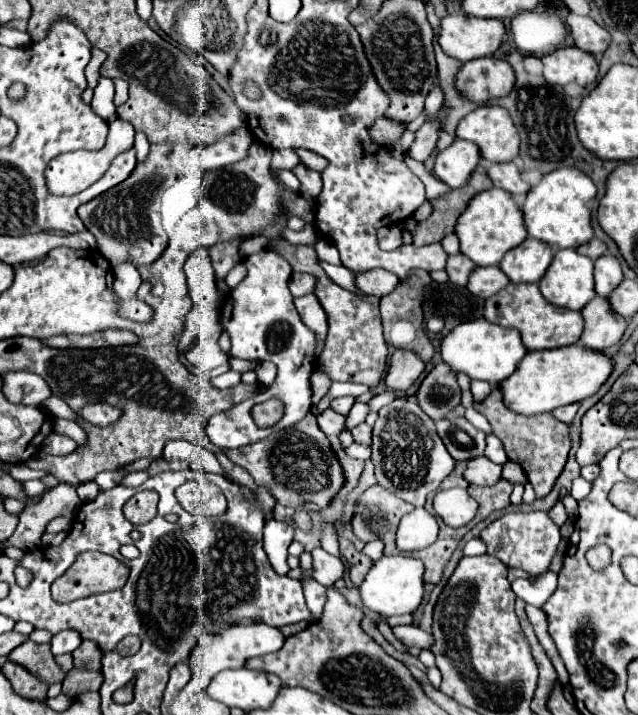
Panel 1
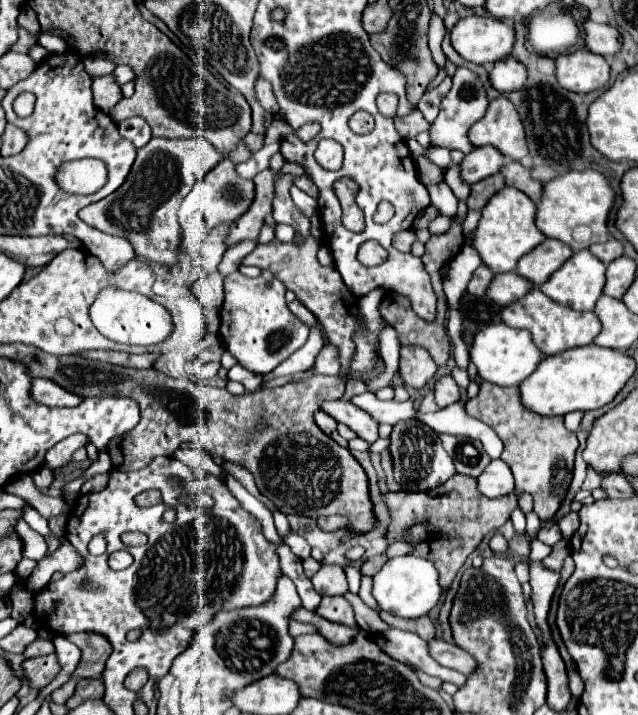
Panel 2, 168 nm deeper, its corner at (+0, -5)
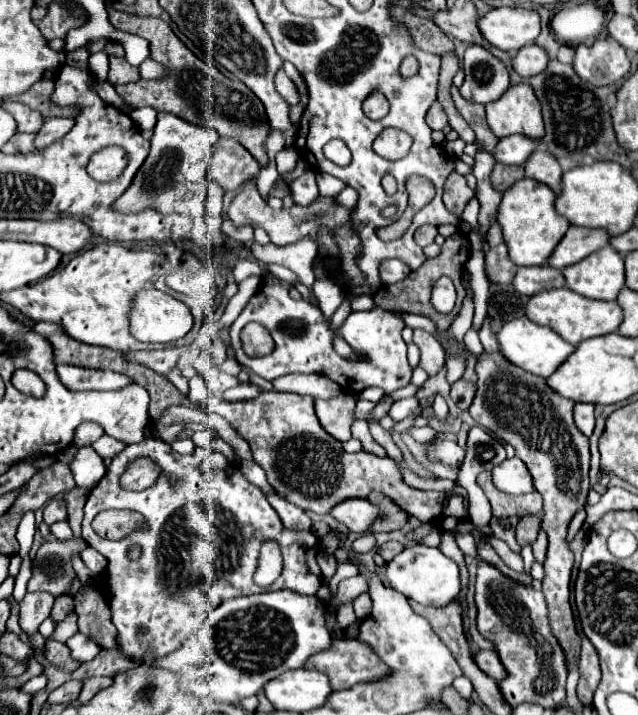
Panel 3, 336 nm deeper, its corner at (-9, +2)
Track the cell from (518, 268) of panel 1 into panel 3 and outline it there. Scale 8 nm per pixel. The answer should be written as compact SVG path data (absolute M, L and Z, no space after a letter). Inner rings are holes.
M570 227L566 235L560 239L552 255L548 257L548 265L554 269L564 269L568 265L578 263L580 259L588 257L608 245L610 235L602 229L584 229L584 227Z

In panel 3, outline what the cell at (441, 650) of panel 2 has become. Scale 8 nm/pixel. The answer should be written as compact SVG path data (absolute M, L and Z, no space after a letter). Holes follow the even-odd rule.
M478 649L478 651L474 653L474 661L476 661L476 665L478 665L486 675L490 675L492 679L500 681L502 677L506 677L506 671L504 671L504 667L502 667L500 657L496 655L496 651L492 651L492 649Z

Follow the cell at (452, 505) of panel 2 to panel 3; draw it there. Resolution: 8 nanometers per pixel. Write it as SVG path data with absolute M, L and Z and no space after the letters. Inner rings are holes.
M488 471L478 477L478 485L484 489L494 517L522 517L526 513L542 515L542 497L538 491L532 491L528 495L506 495L492 485L492 475Z

